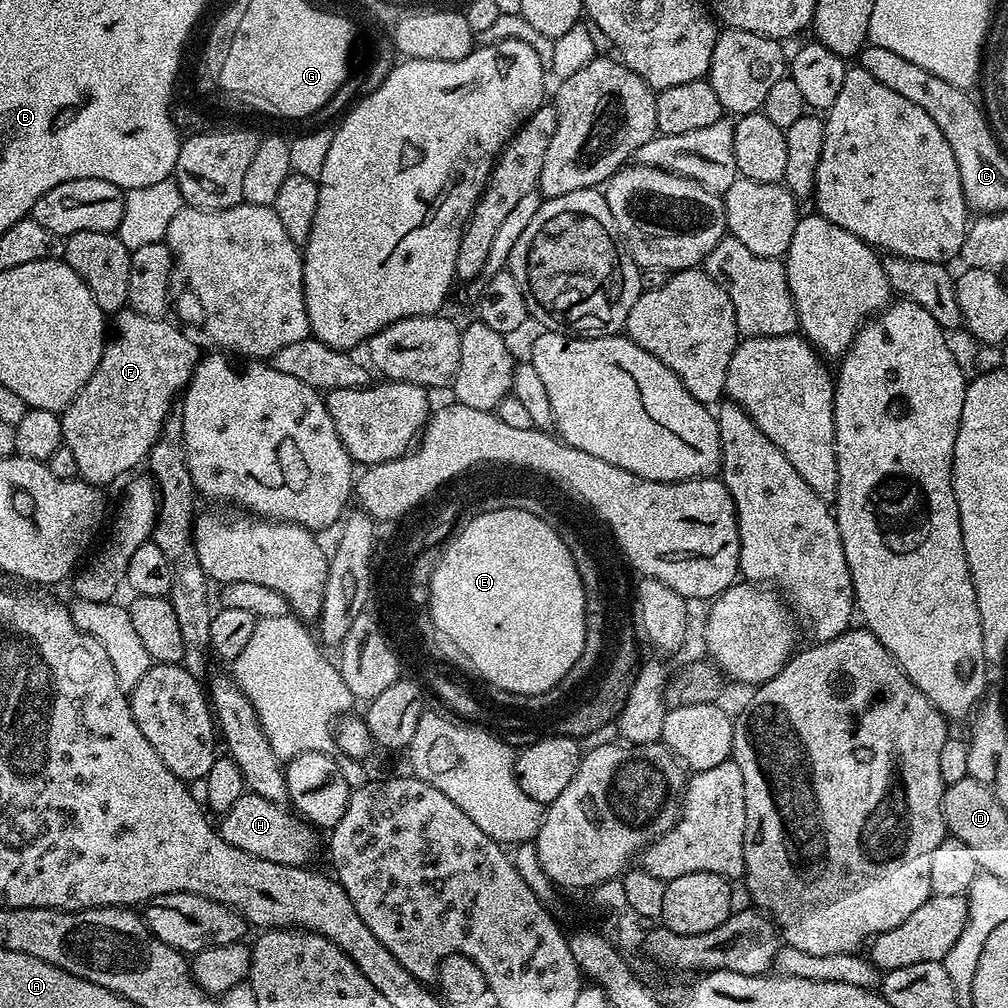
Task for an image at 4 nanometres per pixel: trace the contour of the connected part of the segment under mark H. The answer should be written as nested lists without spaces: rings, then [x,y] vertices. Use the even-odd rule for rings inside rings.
[[[244,792],[221,821],[221,836],[240,850],[264,861],[295,868],[307,867],[320,848],[319,831],[284,806],[256,793]]]

